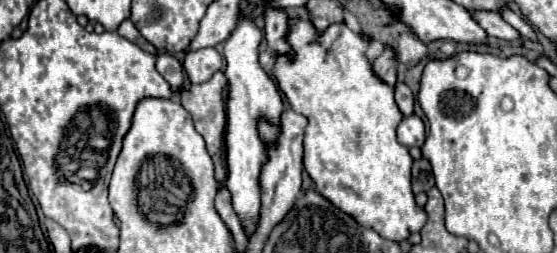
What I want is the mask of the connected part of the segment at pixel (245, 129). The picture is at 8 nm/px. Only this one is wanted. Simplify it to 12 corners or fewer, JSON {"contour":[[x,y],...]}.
{"contour":[[239,18],[225,40],[227,188],[257,226],[265,146],[257,120],[283,100],[257,62],[263,34]]}

